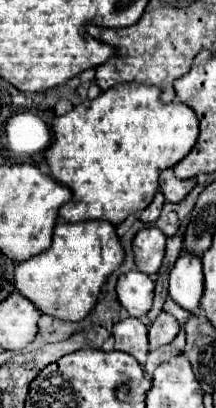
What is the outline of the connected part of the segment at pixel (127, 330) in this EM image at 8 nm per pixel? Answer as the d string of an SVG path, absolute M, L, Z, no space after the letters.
M127 318L113 326L113 338L115 338L115 350L129 352L139 364L145 364L147 360L147 326L139 318Z

